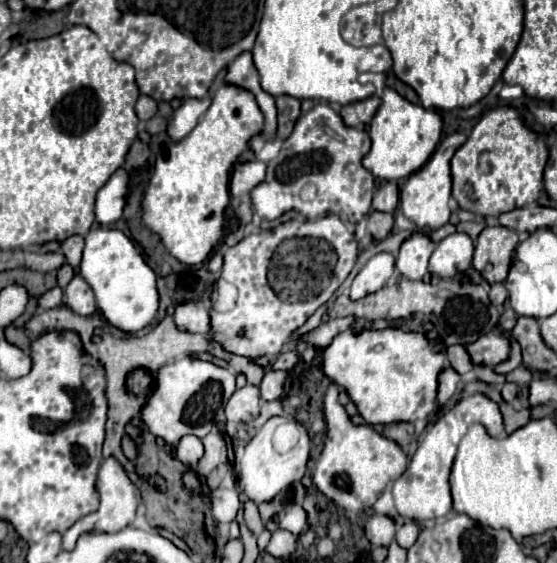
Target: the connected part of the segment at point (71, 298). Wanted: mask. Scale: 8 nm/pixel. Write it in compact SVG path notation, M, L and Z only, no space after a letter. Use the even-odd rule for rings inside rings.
M79 274L73 276L73 280L67 284L63 296L65 296L65 304L81 316L91 316L97 312L93 290L91 290L91 286L87 286L85 278Z

